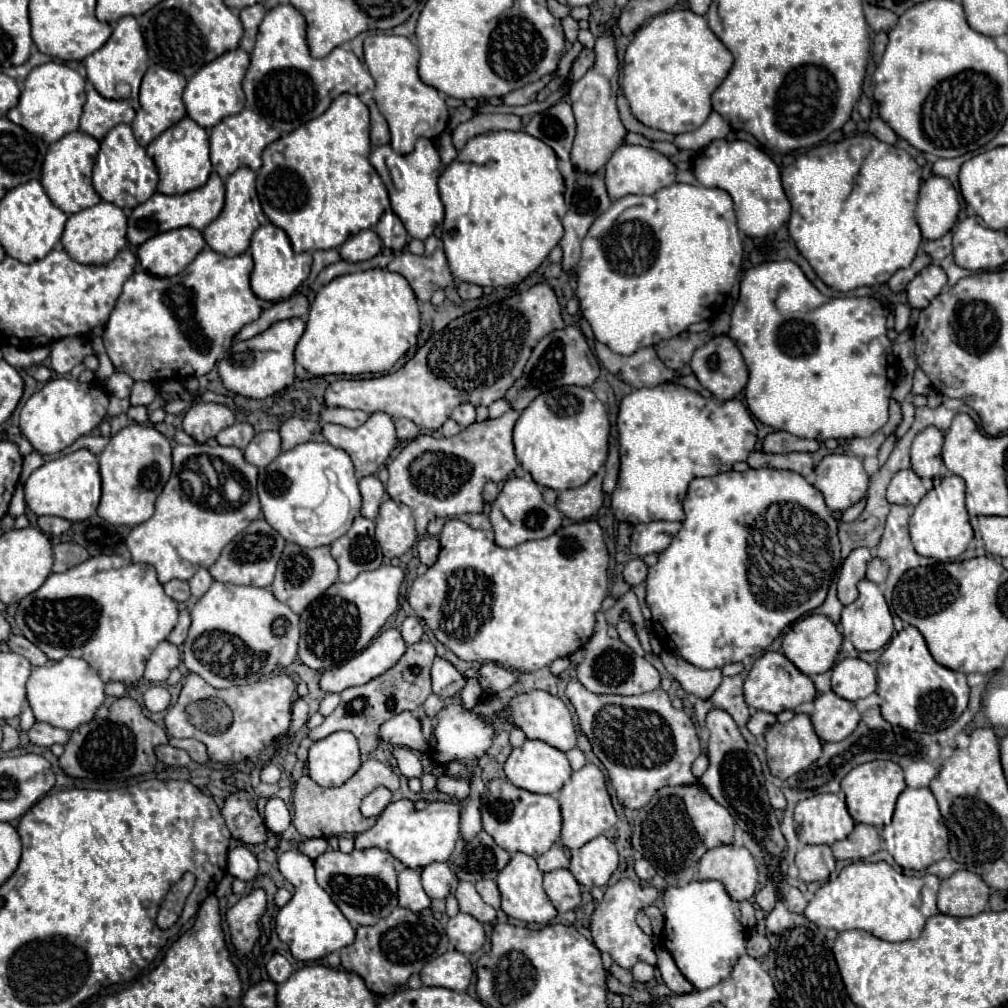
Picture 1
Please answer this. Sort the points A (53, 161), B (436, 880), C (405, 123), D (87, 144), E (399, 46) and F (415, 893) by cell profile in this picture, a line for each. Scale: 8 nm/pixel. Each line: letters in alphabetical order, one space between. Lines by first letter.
A D
B
C E
F

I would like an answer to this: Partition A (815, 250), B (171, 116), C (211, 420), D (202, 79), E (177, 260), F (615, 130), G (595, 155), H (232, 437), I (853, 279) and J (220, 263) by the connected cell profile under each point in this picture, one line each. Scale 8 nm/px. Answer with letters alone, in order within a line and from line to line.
A I
B
C
D
E
F G
H
J

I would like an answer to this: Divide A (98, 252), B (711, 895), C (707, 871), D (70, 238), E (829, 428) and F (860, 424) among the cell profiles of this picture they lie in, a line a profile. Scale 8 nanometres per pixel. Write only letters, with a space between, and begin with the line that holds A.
A D
B
C
E F

